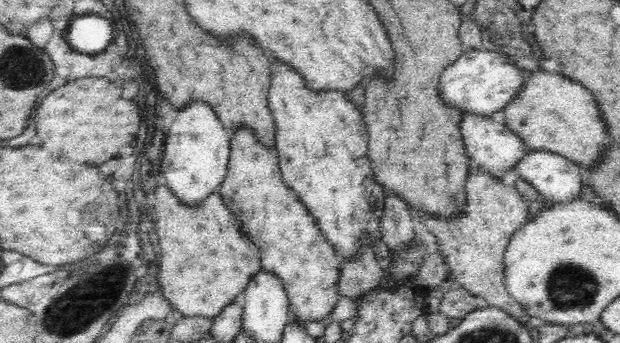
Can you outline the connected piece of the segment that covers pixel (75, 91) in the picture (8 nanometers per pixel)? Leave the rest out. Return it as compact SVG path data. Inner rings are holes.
M91 77L77 79L73 83L67 83L65 87L59 87L55 93L49 93L37 107L35 121L37 139L33 143L53 143L55 137L61 145L61 151L65 151L71 161L101 165L113 159L113 153L121 151L121 147L129 145L137 137L137 129L141 125L141 111L133 101L121 97L119 83L111 83L105 77Z

